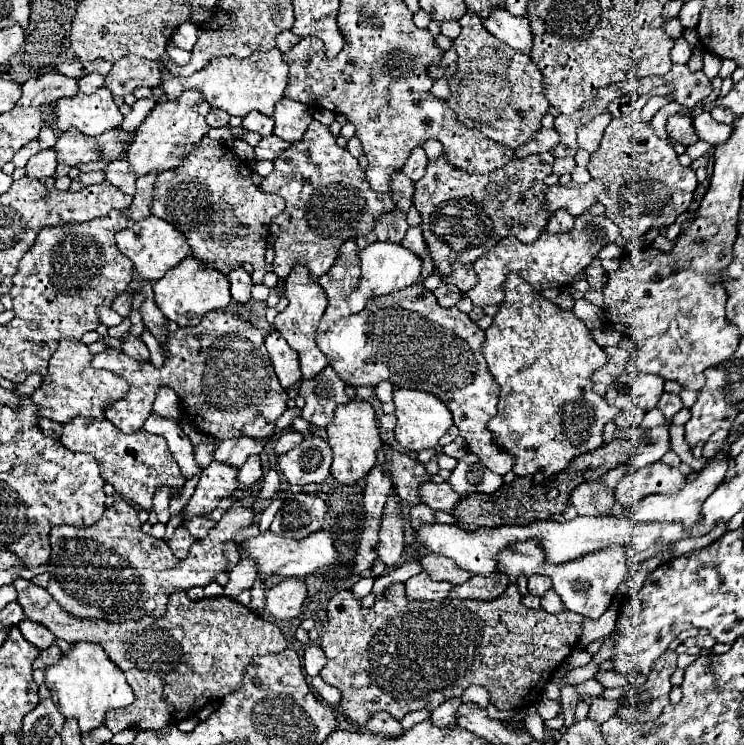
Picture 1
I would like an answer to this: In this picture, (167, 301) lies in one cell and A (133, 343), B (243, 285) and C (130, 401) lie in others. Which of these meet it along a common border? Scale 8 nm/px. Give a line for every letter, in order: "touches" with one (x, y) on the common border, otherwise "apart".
A: apart
B: touches (229, 286)
C: touches (201, 318)

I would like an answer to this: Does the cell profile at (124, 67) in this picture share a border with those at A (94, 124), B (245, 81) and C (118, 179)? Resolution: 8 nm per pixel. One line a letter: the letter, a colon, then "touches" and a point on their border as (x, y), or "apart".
A: touches (108, 89)
B: touches (161, 76)
C: apart

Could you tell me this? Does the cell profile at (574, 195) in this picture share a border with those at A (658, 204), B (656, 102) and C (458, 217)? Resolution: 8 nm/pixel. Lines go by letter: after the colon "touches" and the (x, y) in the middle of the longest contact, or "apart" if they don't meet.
A: touches (602, 184)
B: apart
C: touches (542, 203)

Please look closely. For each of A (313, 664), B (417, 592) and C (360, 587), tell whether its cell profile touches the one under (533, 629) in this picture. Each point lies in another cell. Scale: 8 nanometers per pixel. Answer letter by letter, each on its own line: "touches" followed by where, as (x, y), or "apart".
A: touches (325, 657)
B: touches (421, 600)
C: touches (355, 594)

